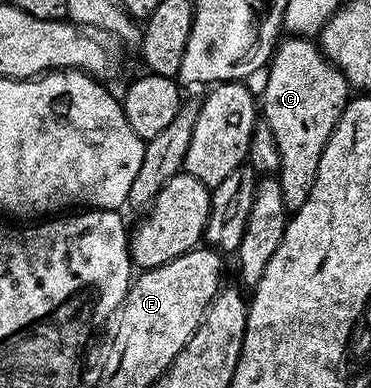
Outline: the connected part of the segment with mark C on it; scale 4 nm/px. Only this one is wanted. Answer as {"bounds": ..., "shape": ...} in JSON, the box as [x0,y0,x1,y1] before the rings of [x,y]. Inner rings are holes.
{"bounds":[261,37,349,212],"shape":[[[284,37],[276,45],[266,71],[261,118],[272,130],[280,154],[277,177],[281,196],[288,211],[294,212],[305,204],[313,188],[321,152],[347,107],[349,87],[343,73],[327,60],[314,41],[306,38]]]}

